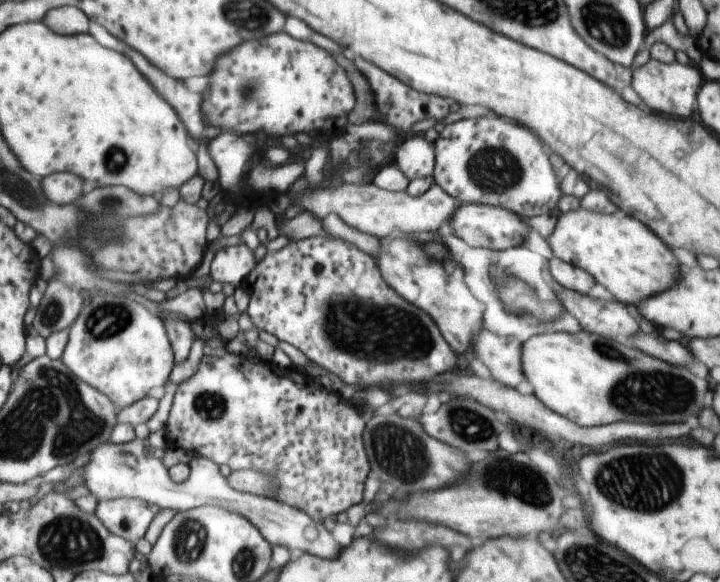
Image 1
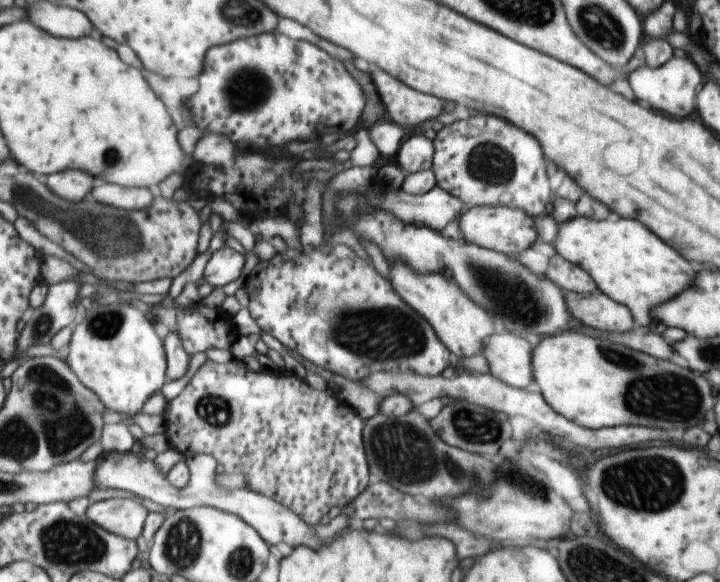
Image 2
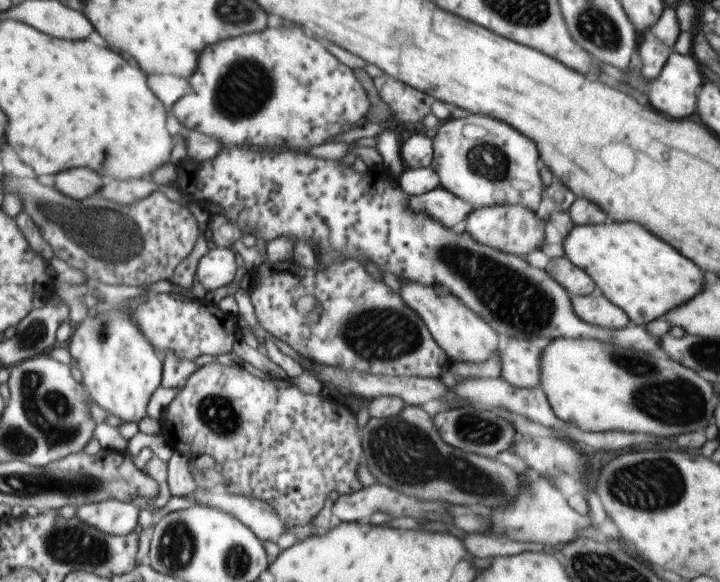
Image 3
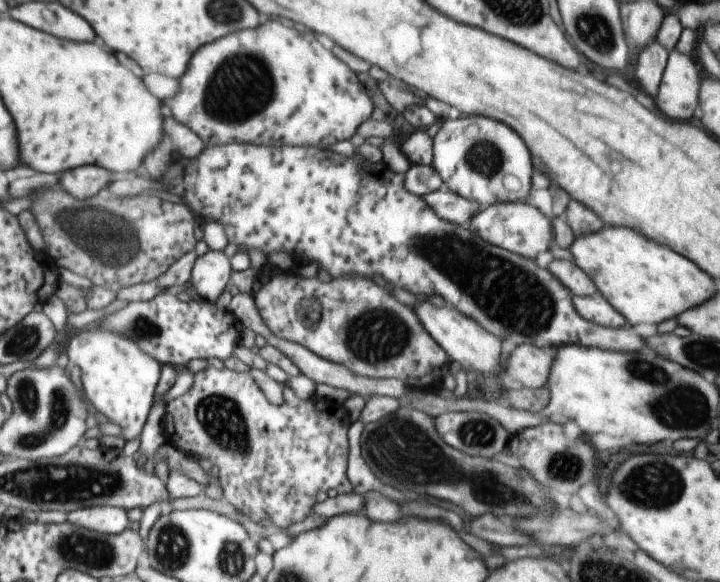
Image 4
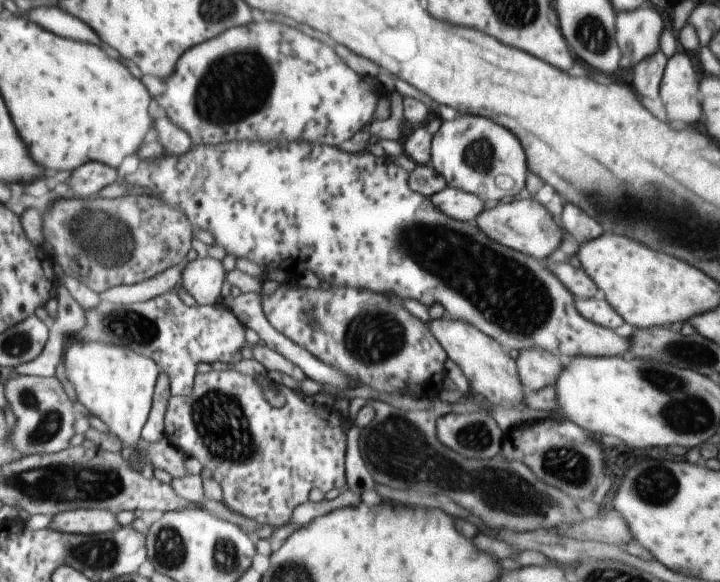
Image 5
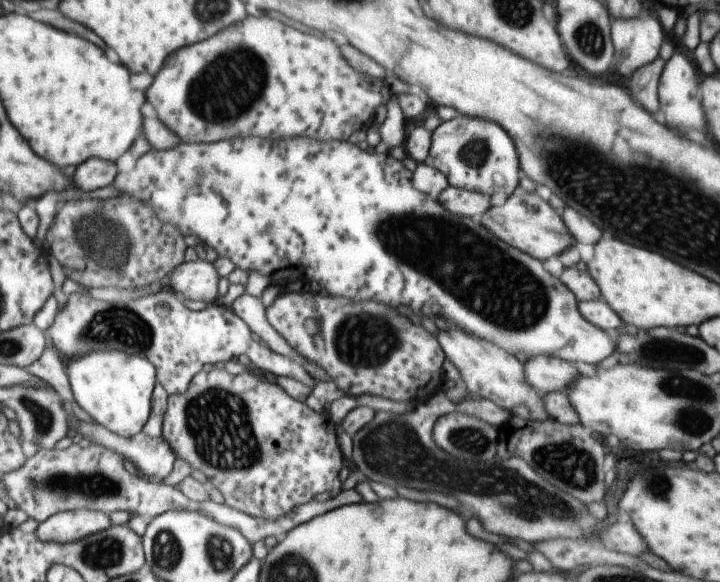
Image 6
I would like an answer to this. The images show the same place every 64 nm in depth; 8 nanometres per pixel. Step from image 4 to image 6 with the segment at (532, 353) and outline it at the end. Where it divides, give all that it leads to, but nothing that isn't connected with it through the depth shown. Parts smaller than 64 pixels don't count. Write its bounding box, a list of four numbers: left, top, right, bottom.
[522,355,579,395]

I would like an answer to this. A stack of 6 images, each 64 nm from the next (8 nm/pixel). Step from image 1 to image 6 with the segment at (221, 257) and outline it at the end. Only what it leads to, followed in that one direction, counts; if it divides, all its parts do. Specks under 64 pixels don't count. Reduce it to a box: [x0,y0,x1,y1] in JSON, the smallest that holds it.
[168,259,217,304]

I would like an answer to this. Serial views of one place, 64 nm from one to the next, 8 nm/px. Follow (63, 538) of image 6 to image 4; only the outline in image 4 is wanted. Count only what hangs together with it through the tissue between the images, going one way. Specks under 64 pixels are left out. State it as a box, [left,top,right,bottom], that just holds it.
[63,506,131,534]

